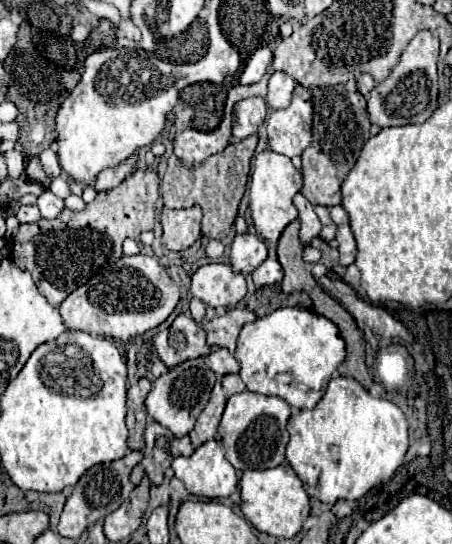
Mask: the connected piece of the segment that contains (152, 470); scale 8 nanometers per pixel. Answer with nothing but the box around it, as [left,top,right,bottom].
[142,423,194,485]

